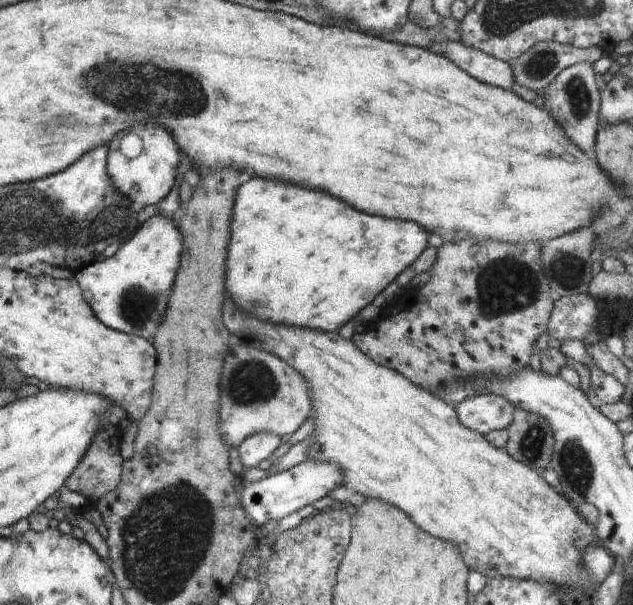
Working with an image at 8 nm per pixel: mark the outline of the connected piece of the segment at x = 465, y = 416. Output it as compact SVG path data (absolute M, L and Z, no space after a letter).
M479 394L454 407L460 424L482 435L506 429L514 418L514 407L500 395Z

